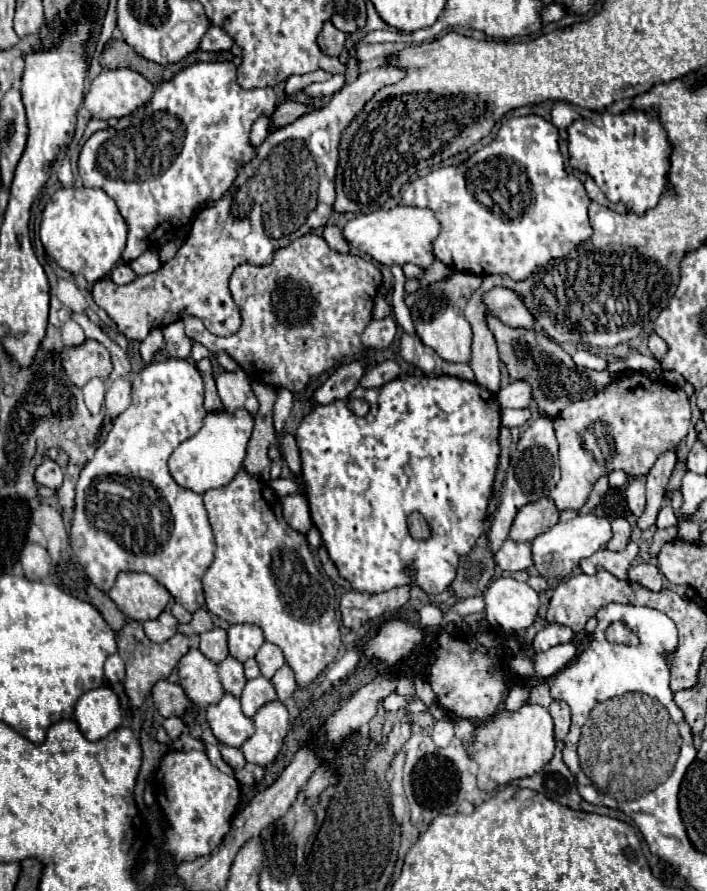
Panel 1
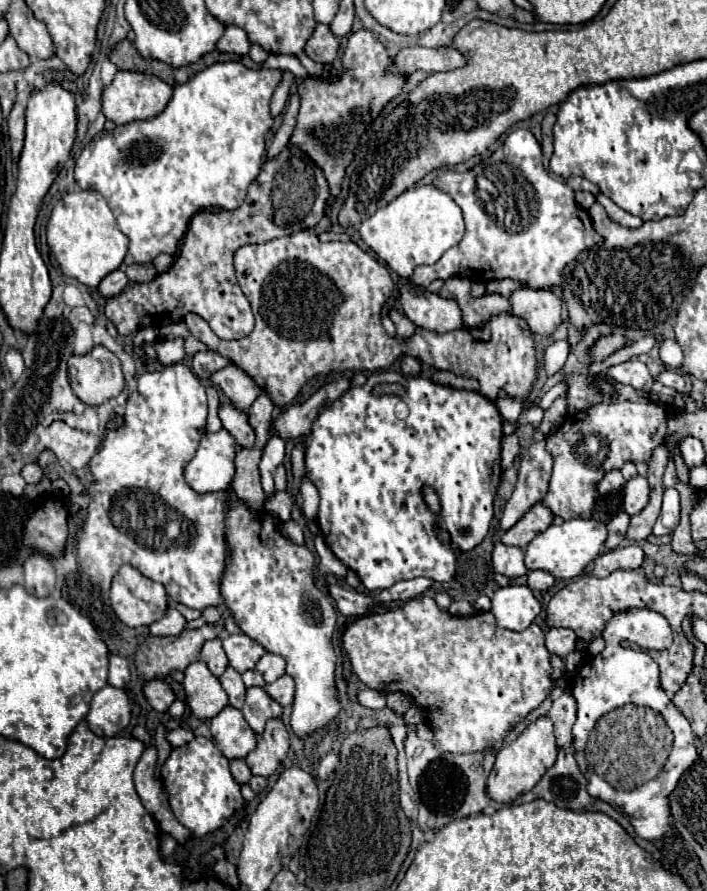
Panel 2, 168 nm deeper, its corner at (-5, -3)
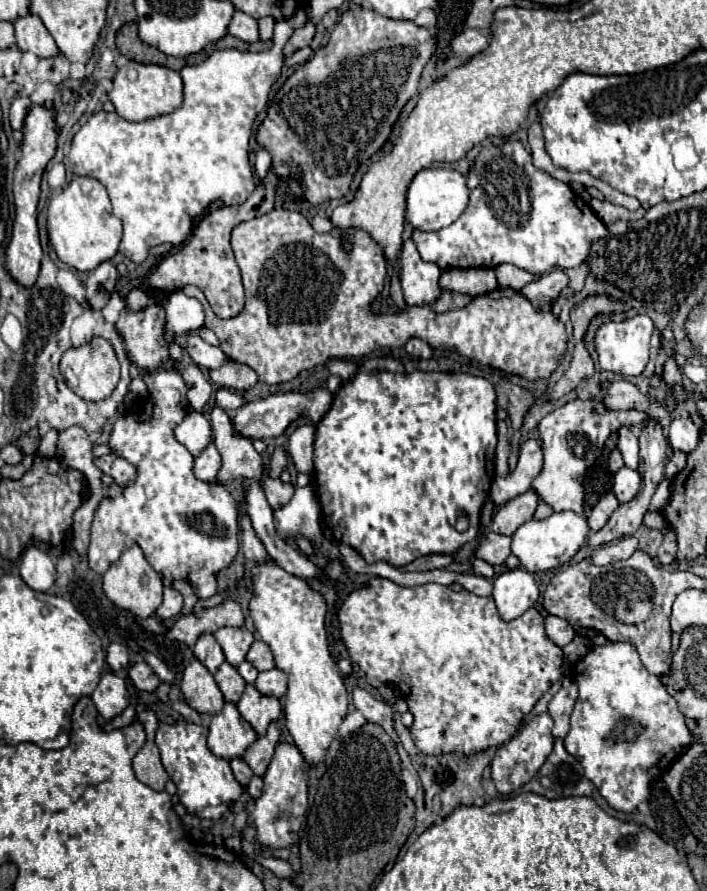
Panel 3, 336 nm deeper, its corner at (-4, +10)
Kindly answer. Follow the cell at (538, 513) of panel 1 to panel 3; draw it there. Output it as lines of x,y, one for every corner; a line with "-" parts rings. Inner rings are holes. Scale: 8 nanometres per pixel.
528,490
520,496
516,496
512,502
498,508
498,512
492,518
492,532
512,536
524,522
532,520
538,502
540,502
540,498
534,490

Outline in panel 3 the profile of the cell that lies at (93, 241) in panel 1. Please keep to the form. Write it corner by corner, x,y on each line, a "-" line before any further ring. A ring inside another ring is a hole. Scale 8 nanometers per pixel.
76,176
48,206
48,236
58,258
80,270
90,272
100,262
114,258
122,240
122,222
112,214
112,204
106,188
90,176

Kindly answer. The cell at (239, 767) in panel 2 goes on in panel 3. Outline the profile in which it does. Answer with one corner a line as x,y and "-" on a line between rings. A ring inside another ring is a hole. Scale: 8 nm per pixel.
232,758
230,760
230,766
232,766
232,772
234,772
234,776
236,776
236,780
242,784
242,786
246,786
248,782
250,782
250,778
252,778
252,770
250,770
250,766
242,760
242,758

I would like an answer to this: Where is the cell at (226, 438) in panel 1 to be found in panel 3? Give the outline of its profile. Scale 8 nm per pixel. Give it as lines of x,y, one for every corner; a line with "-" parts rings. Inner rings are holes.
210,440
210,444
200,452
200,456
194,458
194,476
204,482
214,482
220,468
222,468
222,456
214,440

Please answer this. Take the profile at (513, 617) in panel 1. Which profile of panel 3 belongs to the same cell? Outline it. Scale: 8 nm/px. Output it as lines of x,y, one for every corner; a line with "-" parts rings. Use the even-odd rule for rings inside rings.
516,568
500,574
494,580
494,602
504,620
514,620
532,608
540,592
530,572

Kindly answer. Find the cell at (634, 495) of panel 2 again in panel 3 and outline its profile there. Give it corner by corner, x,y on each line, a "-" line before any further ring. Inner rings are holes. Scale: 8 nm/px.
620,468
614,474
614,494
620,500
620,504
630,502
640,490
640,474
632,468

